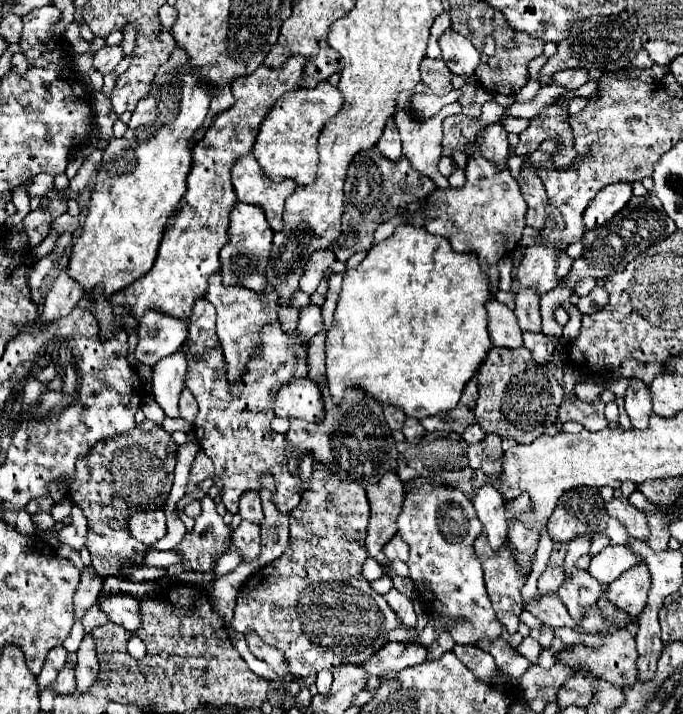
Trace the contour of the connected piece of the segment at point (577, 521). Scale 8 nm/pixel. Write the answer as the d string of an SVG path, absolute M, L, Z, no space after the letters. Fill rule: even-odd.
M579 487L569 489L559 497L559 505L547 523L547 531L553 541L569 543L579 535L593 537L595 533L603 533L607 521L609 513L599 489Z

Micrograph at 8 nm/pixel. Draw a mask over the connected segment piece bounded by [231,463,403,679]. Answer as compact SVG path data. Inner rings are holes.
M313 463L311 485L303 493L301 503L289 513L289 523L289 547L285 549L283 557L259 569L239 589L231 627L239 633L253 629L267 645L279 649L287 659L289 673L297 679L309 677L311 671L333 673L343 665L363 665L385 645L385 637L389 631L403 627L397 613L389 607L383 595L371 589L369 581L361 573L363 561L365 557L369 557L365 549L369 523L369 503L365 497L365 489L357 483L339 481L335 473L319 463Z

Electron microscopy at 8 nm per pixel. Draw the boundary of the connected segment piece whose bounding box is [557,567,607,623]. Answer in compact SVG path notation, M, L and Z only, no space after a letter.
M575 567L571 579L565 579L563 585L557 589L557 595L565 603L569 615L577 623L581 623L585 609L591 607L605 589L607 587L599 585L599 581L595 581L587 571Z

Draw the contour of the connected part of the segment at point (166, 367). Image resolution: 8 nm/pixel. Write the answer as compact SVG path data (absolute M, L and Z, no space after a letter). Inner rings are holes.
M177 351L153 367L153 395L169 417L179 417L177 401L187 373L187 351Z

